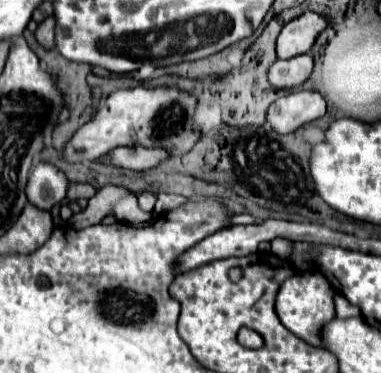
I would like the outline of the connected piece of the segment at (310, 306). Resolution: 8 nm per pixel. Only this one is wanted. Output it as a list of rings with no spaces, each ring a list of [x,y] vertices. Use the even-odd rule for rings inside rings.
[[[302,272],[294,278],[288,278],[282,286],[280,292],[276,296],[276,312],[280,322],[298,338],[302,338],[304,342],[324,348],[322,344],[322,330],[324,326],[334,320],[336,312],[334,312],[334,288],[328,284],[328,280],[324,280],[324,276],[320,272]]]

